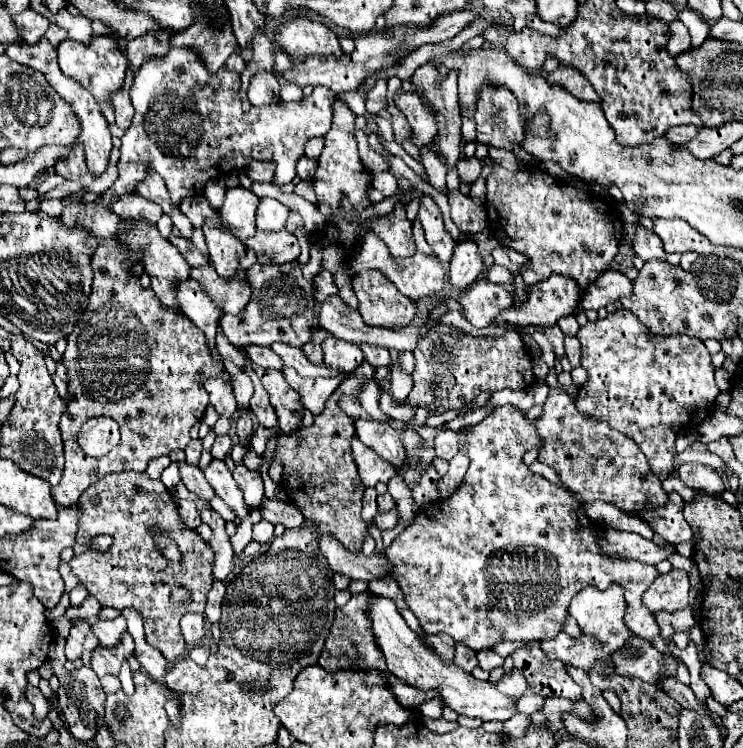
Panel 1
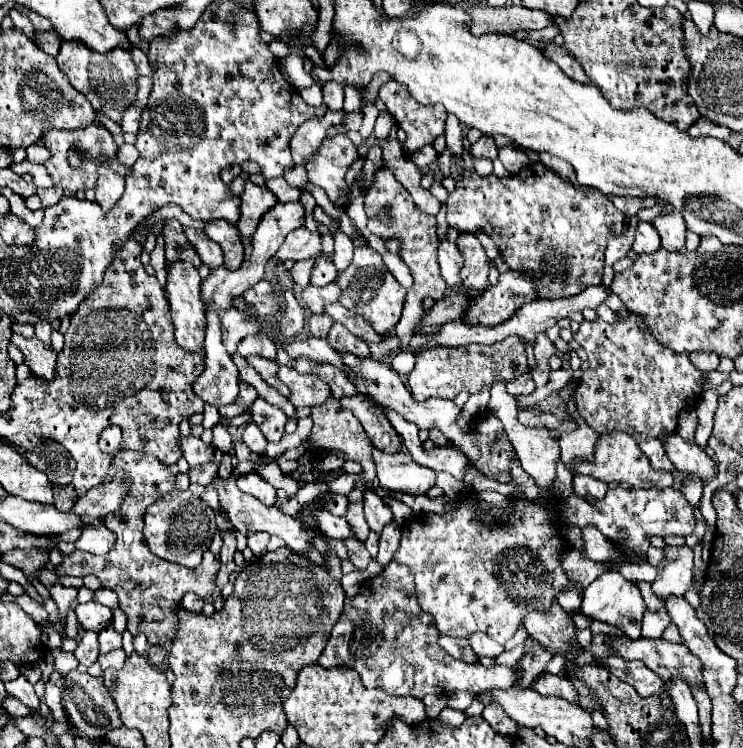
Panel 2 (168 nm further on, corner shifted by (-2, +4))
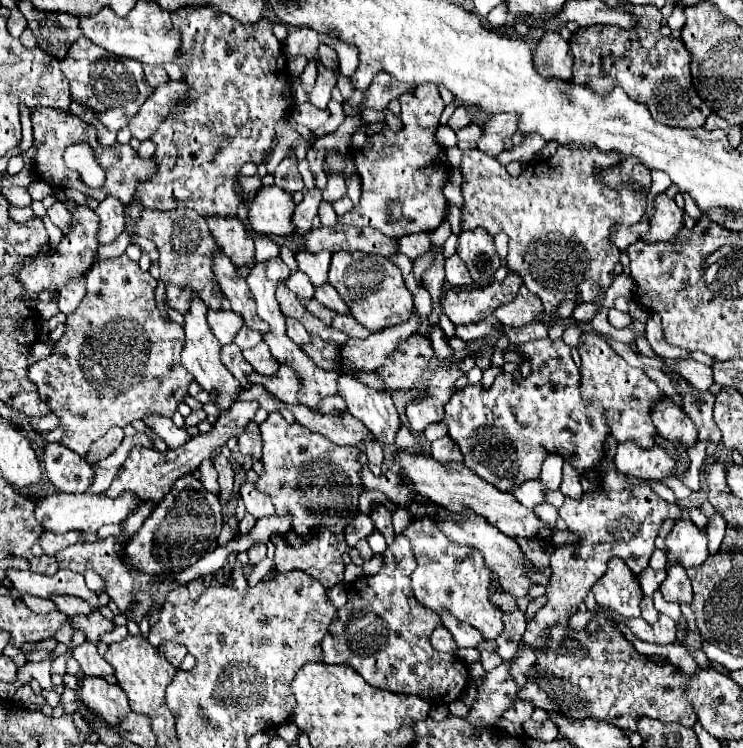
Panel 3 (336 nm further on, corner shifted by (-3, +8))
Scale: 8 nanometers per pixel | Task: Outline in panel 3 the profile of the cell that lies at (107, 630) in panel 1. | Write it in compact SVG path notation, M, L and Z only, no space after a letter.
M52 596L52 600L54 600L54 604L58 606L60 612L70 614L70 616L74 616L74 614L90 614L92 612L92 606L86 600L78 598L78 596Z

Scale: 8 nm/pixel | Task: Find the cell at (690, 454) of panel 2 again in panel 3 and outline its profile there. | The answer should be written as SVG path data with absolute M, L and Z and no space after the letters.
M664 398L654 404L652 422L658 434L672 444L682 444L690 448L698 442L698 428L692 424L686 412L676 406L670 398Z

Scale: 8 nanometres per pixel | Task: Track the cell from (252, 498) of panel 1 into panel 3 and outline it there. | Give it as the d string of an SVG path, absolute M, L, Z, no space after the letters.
M248 480L242 482L240 494L242 494L242 498L244 498L246 510L248 510L252 516L260 518L260 516L270 516L270 514L274 514L274 504L272 504L270 496L266 496L264 492L258 492L258 490L256 490L256 484L252 484L252 482L248 482Z

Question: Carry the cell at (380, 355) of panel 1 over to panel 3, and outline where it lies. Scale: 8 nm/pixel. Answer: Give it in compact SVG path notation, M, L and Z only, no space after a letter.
M324 284L322 288L316 288L314 298L316 298L320 304L324 304L326 308L330 308L330 310L334 310L334 312L338 312L338 314L350 314L348 308L346 308L346 302L338 296L338 292L336 292L330 284Z

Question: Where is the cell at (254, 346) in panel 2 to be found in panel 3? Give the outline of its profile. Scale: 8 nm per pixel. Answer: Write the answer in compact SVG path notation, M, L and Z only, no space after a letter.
M246 326L240 328L240 332L236 334L236 340L234 340L234 344L238 344L240 350L252 348L252 346L256 346L258 342L262 342L262 334L260 334L260 332L254 332L254 330L246 328Z

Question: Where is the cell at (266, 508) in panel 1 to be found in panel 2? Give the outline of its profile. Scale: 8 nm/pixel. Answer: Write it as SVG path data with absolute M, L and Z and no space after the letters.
M321 510L321 512L315 512L311 514L319 526L321 526L321 532L327 536L327 538L335 538L335 540L347 540L353 536L351 532L351 526L349 522L343 518L343 516L333 516L331 512L327 510Z

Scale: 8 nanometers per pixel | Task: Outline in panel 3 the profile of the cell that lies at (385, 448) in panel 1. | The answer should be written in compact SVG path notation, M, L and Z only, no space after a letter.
M340 376L338 394L346 400L348 412L372 432L378 444L394 444L394 438L400 430L400 418L388 392L378 392L350 376Z

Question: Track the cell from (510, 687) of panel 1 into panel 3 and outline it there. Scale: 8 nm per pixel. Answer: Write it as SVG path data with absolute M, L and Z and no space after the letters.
M398 534L394 542L384 552L384 564L378 574L360 576L348 588L348 602L338 610L334 622L328 628L328 634L322 640L324 662L326 664L348 664L352 666L370 686L378 686L398 694L414 694L426 700L428 704L450 704L460 698L462 690L470 682L468 666L464 660L456 660L454 654L444 654L432 648L430 634L442 624L440 616L418 604L410 588L410 574L416 568L416 560L410 548L410 542Z

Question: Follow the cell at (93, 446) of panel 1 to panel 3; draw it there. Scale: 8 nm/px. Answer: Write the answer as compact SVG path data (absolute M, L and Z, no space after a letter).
M118 426L110 428L98 442L92 444L92 448L90 448L90 456L86 456L88 464L108 458L108 456L122 444L122 440L124 440L124 432L122 432L122 428L118 428Z

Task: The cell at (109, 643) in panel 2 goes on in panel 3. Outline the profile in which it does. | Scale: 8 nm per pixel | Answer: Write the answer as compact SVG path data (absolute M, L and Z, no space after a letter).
M94 610L90 616L74 616L72 624L76 624L80 630L86 632L86 638L92 642L100 642L100 636L114 630L114 624L106 620L98 610Z

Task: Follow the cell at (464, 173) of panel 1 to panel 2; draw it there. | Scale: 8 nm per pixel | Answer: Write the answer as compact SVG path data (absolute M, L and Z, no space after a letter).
M481 136L471 146L471 156L473 158L489 158L489 160L495 160L497 158L497 144L495 144L495 140L489 138L489 136Z

